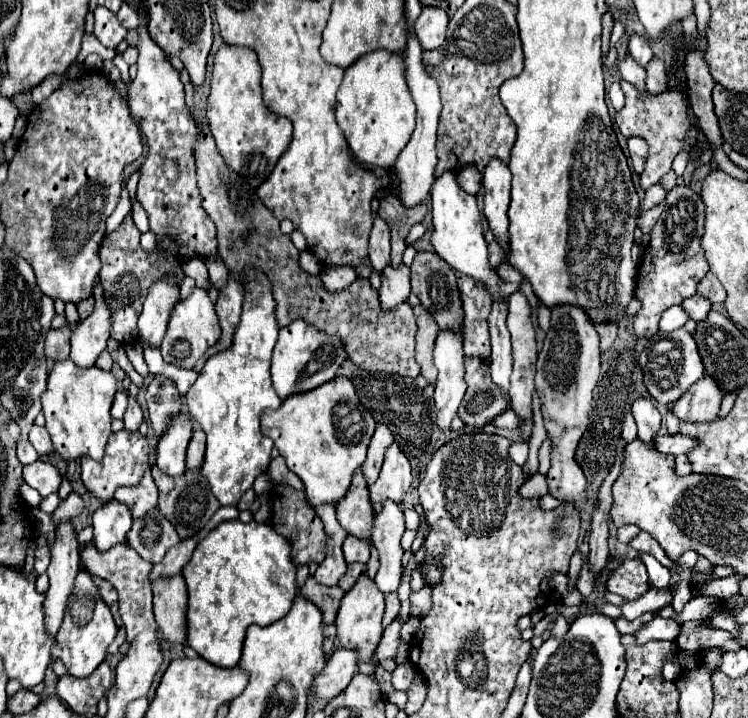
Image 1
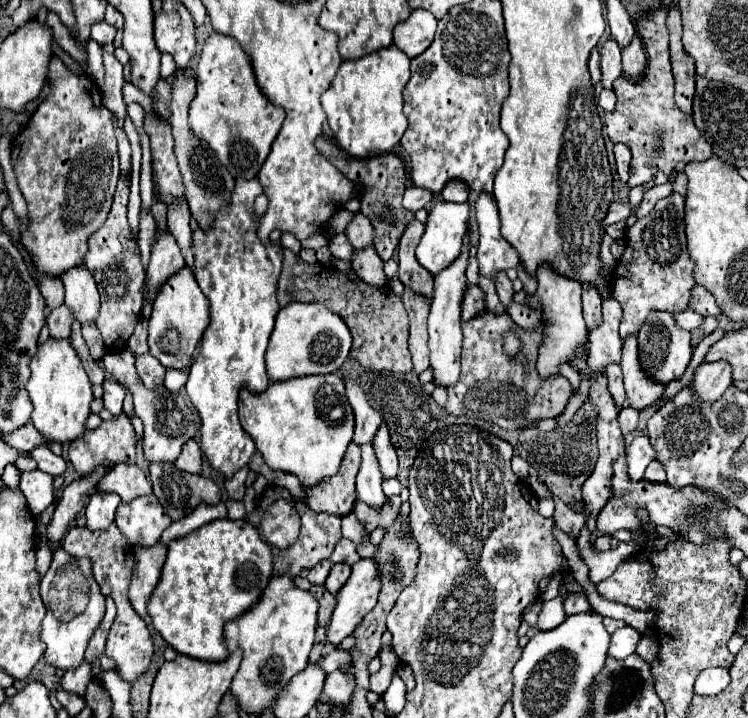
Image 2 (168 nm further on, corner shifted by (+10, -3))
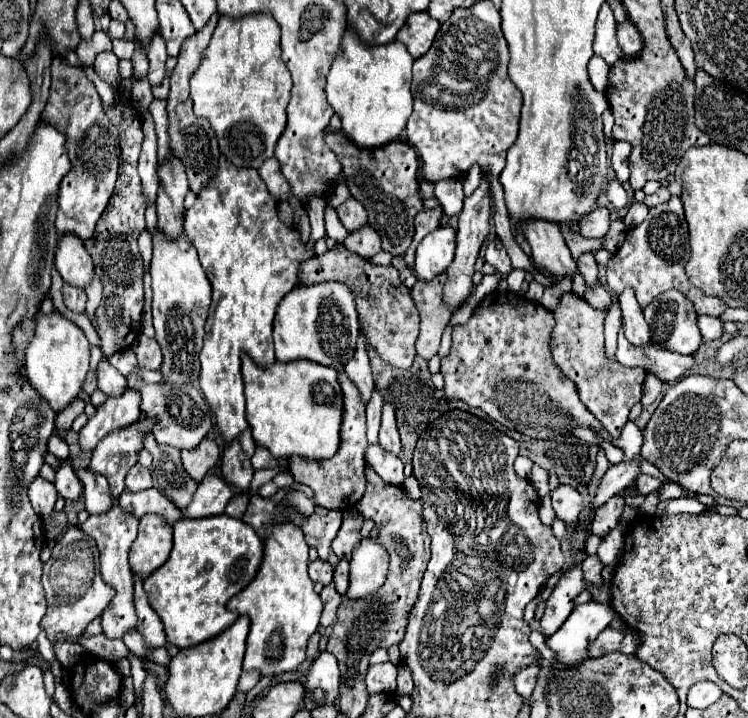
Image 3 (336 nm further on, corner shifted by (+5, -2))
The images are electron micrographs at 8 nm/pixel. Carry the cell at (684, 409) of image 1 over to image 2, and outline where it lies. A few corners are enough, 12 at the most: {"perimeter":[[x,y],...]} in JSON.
{"perimeter":[[724,360],[700,364],[690,388],[716,402],[732,384]]}

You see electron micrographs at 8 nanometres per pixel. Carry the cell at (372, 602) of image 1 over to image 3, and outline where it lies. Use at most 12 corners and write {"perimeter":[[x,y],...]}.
{"perimeter":[[361,539],[351,559],[349,599],[373,599],[389,555]]}

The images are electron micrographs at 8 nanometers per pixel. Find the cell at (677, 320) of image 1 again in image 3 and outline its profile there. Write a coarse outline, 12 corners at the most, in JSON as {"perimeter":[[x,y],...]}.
{"perimeter":[[697,317],[699,331],[705,339],[723,335],[723,323],[717,317]]}

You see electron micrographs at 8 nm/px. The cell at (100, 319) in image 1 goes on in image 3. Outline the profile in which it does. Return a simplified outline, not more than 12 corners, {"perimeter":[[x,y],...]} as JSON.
{"perimeter":[[59,239],[55,267],[65,283],[85,289],[95,273],[81,239]]}

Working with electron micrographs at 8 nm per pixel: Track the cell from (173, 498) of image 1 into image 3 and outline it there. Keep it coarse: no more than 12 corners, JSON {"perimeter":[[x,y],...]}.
{"perimeter":[[153,433],[143,447],[153,455],[161,491],[187,507],[199,487],[175,447],[159,445]]}

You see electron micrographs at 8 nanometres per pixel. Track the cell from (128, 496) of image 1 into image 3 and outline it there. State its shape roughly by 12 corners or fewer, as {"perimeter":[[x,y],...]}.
{"perimeter":[[139,463],[125,477],[125,491],[153,487],[151,471]]}

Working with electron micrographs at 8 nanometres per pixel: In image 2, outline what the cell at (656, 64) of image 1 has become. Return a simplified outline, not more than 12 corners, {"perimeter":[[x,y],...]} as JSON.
{"perimeter":[[640,38],[622,48],[622,70],[640,78],[646,52]]}

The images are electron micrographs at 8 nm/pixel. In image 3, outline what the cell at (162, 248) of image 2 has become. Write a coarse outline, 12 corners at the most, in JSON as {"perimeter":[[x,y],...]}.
{"perimeter":[[181,161],[157,167],[157,229],[183,235],[183,199],[189,191]]}

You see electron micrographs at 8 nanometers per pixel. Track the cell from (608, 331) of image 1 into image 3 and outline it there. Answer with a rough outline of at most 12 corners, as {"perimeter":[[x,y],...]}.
{"perimeter":[[591,253],[577,259],[587,287],[597,285],[597,263]]}

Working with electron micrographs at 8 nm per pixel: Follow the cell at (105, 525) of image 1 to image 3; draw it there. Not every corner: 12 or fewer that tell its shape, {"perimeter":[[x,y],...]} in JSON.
{"perimeter":[[83,473],[85,509],[103,515],[115,505],[103,475]]}

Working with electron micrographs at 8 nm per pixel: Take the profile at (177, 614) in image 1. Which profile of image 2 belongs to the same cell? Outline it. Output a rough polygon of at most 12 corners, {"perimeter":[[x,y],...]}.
{"perimeter":[[166,544],[134,546],[128,598],[150,624],[146,602],[166,560]]}

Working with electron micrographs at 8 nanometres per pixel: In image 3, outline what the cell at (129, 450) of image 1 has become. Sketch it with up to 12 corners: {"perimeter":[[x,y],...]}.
{"perimeter":[[127,389],[97,407],[79,447],[93,451],[105,435],[137,423],[139,393]]}

